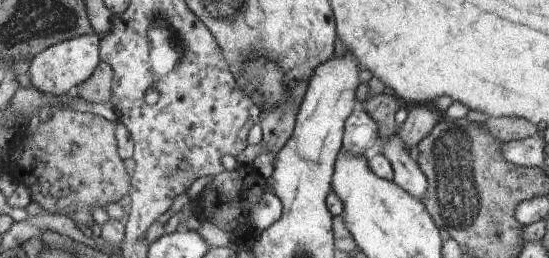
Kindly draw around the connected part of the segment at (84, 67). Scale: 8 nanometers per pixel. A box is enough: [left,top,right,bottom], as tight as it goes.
[26,33,102,96]

